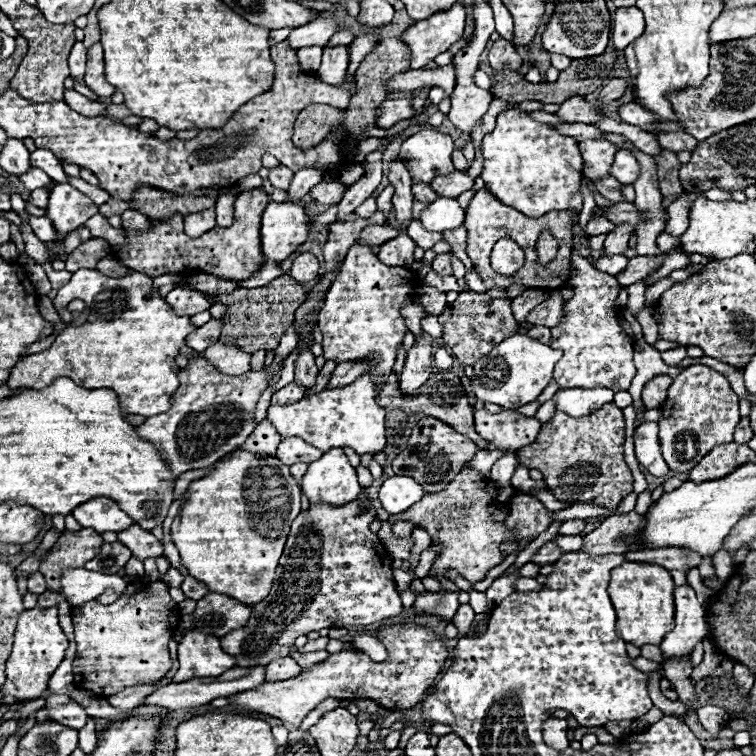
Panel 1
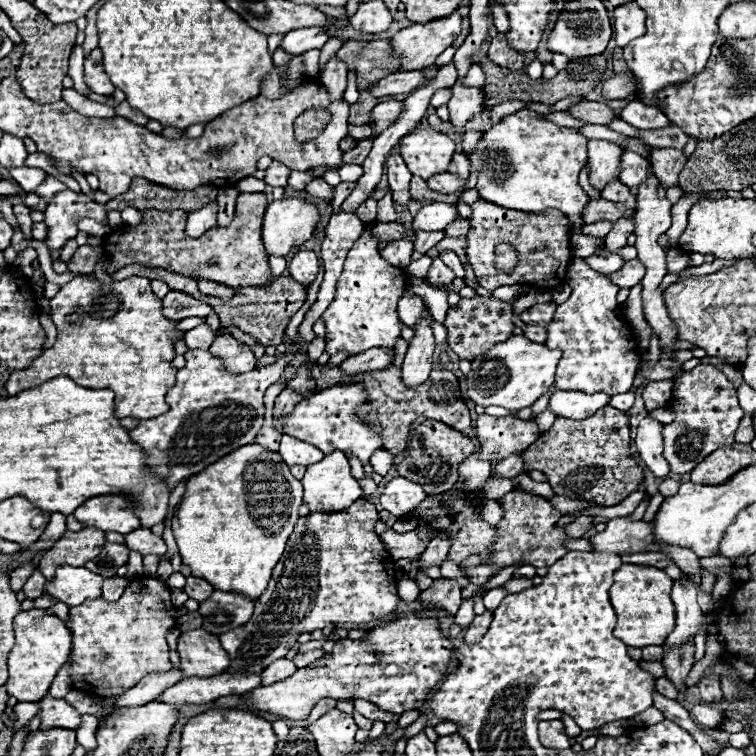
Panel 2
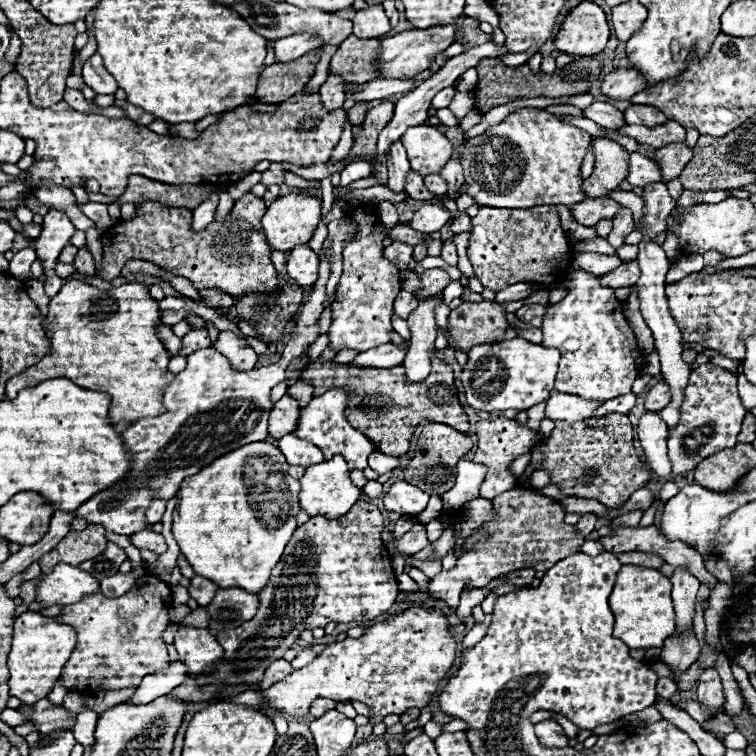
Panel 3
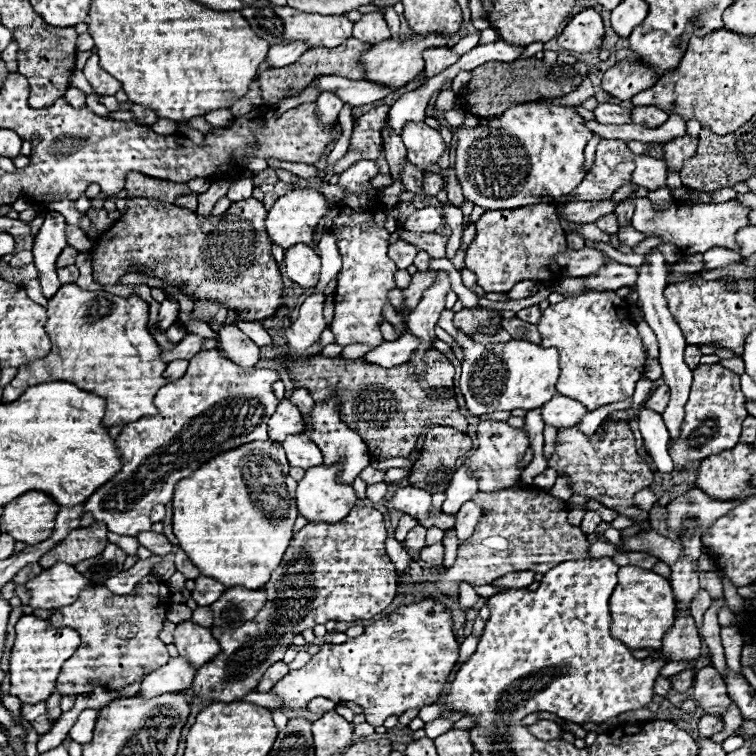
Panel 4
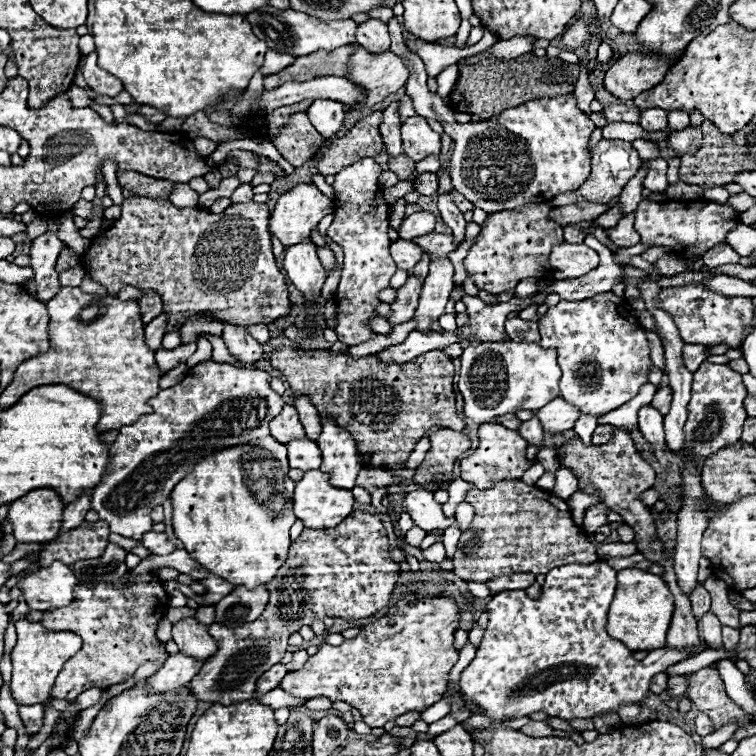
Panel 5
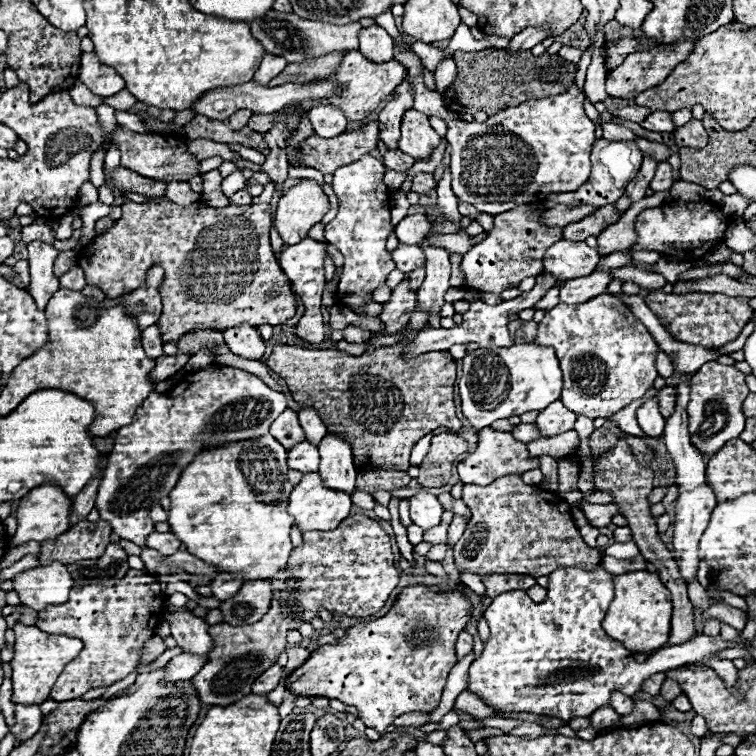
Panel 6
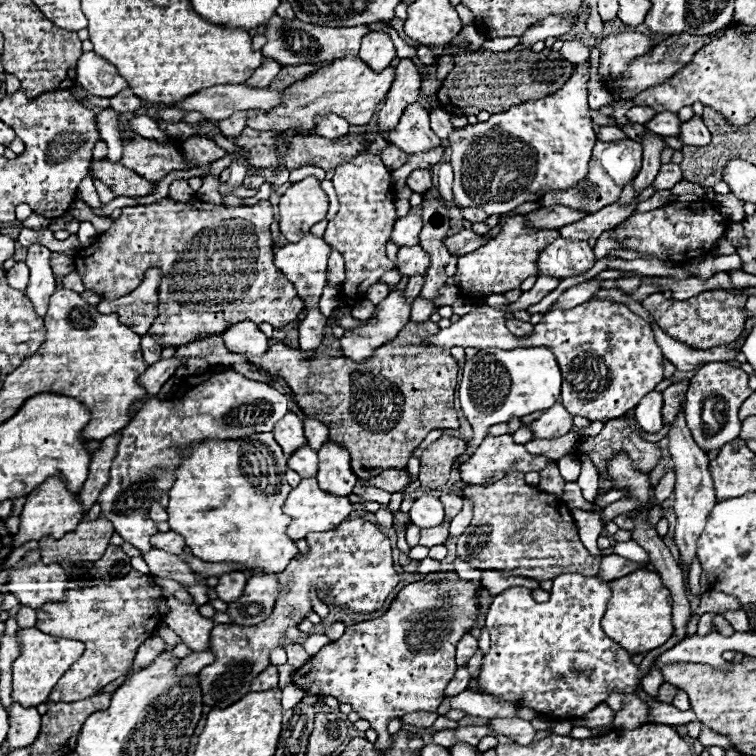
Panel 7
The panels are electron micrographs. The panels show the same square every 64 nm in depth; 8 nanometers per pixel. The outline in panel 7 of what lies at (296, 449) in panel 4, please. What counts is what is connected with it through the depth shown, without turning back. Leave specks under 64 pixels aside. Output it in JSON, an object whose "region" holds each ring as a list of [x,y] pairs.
{"region":[[[306,444],[300,446],[290,458],[288,458],[288,468],[296,470],[302,478],[306,476],[316,476],[318,472],[318,454]]]}

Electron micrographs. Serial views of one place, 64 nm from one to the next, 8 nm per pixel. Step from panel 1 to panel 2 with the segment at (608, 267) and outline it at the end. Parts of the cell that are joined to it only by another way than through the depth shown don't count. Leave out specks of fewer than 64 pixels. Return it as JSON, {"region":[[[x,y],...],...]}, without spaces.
{"region":[[[604,252],[598,256],[588,256],[584,260],[590,268],[594,268],[596,272],[602,272],[602,274],[618,272],[618,268],[622,268],[622,264],[624,264],[624,260],[618,254],[610,254],[610,252]]]}

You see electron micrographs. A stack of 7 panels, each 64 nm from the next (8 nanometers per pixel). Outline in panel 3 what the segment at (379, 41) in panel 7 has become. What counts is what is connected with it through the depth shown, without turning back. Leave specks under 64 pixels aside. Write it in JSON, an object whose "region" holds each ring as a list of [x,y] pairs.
{"region":[[[372,4],[364,10],[358,10],[352,22],[354,36],[358,38],[378,38],[390,30],[390,22],[382,4]]]}

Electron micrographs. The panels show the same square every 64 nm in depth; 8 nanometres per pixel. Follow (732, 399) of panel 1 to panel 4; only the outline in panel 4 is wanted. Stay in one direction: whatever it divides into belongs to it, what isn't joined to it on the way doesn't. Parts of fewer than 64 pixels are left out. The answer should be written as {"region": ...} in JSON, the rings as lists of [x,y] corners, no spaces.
{"region":[[[698,364],[698,368],[694,370],[690,398],[684,406],[686,416],[680,428],[680,436],[668,444],[676,470],[690,468],[712,454],[734,448],[740,438],[742,420],[748,416],[744,404],[746,400],[740,390],[738,374],[720,364]]]}

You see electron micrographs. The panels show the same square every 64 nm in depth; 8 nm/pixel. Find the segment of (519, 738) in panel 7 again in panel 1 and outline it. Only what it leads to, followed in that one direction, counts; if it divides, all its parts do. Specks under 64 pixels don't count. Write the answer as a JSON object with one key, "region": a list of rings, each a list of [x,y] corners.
{"region":[[[550,718],[542,726],[544,732],[544,742],[550,744],[552,748],[568,748],[568,722],[562,718]]]}

